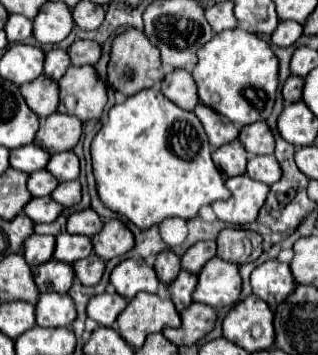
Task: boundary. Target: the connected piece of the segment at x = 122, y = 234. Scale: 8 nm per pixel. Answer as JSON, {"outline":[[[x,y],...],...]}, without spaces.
{"outline":[[[109,220],[103,224],[101,232],[91,236],[93,252],[103,258],[111,260],[115,256],[123,256],[133,248],[133,234],[121,220]]]}

